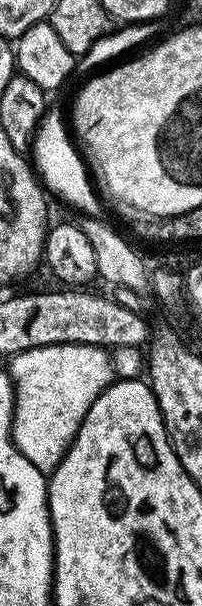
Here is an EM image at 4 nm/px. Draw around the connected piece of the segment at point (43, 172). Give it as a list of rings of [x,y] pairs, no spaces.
[[[53,109],[46,110],[45,116],[41,119],[41,126],[37,129],[37,138],[33,140],[31,148],[31,159],[35,164],[36,174],[39,176],[40,182],[50,192],[53,190],[67,206],[82,211],[80,213],[82,216],[97,217],[102,214],[101,199],[97,196],[92,181],[89,180],[90,168],[87,163],[87,168],[85,168],[85,163],[81,160],[76,146],[78,147],[78,144],[67,126],[66,116],[64,119],[59,112],[53,111]]]

